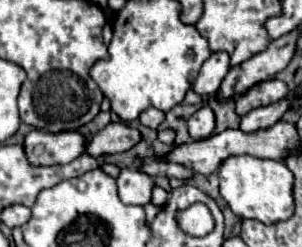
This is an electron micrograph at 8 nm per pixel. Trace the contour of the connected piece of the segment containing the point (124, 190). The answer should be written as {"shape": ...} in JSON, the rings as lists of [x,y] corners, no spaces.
{"shape":[[[124,168],[120,176],[116,178],[118,182],[118,194],[124,204],[138,204],[146,206],[152,198],[152,178],[140,172],[138,168]]]}

